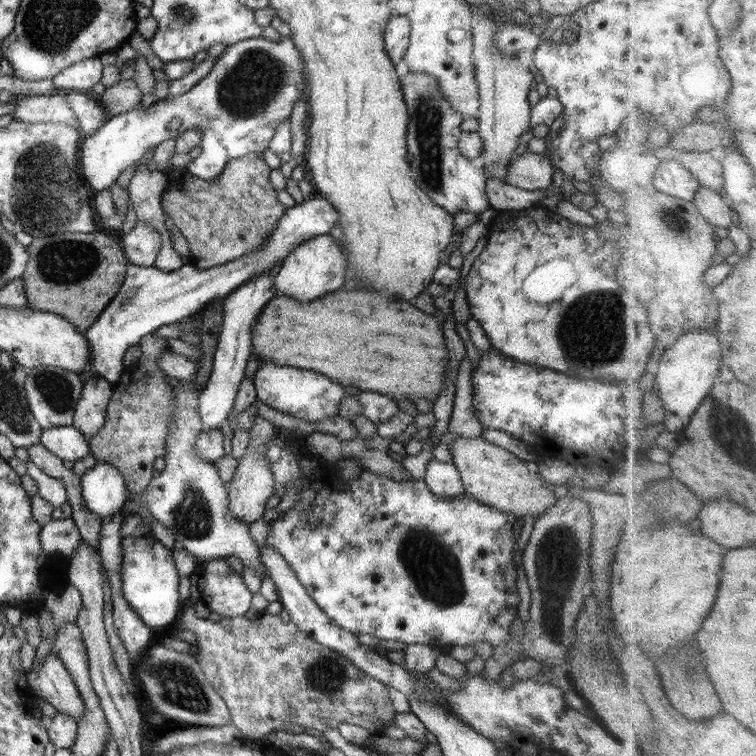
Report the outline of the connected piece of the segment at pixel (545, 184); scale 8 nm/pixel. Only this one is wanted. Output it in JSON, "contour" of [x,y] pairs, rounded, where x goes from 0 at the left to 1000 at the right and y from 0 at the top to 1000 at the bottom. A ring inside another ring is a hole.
{"contour":[[[694,202],[675,214],[667,242],[690,251],[725,251],[733,222],[721,204]]]}

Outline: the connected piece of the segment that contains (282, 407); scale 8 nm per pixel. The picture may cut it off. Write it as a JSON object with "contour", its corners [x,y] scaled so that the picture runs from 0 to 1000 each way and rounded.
{"contour":[[[351,479],[344,481],[335,503],[340,528],[357,540],[389,550],[393,556],[421,560],[447,548],[452,525],[459,521],[456,511],[413,489],[370,484]]]}

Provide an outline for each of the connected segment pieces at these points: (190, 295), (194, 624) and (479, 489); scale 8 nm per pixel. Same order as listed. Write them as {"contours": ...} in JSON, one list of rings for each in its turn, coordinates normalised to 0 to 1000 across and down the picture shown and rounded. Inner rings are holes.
{"contours":[[[[415,254],[407,265],[394,263],[386,275],[380,275],[348,325],[307,347],[276,357],[265,357],[250,348],[242,349],[233,358],[210,357],[205,352],[189,353],[171,347],[159,385],[143,405],[139,405],[127,426],[111,439],[120,463],[120,480],[114,491],[124,489],[143,505],[156,507],[163,497],[165,484],[161,474],[168,460],[183,456],[193,443],[202,442],[212,431],[235,427],[251,417],[267,417],[280,397],[298,394],[300,389],[323,378],[328,370],[358,360],[362,349],[376,344],[398,320],[435,310],[447,295],[447,288],[447,280],[431,261],[426,255]]],[[[253,787],[250,791],[246,791],[246,800],[241,802],[233,825],[245,829],[246,833],[250,833],[250,836],[254,836],[254,839],[259,841],[259,849],[257,852],[257,854],[261,856],[262,865],[259,873],[278,907],[280,907],[282,913],[299,929],[306,952],[313,963],[317,964],[320,975],[348,980],[351,972],[357,971],[361,966],[372,966],[372,963],[377,963],[380,958],[393,958],[394,960],[401,960],[406,966],[422,966],[427,968],[427,966],[433,963],[446,963],[450,955],[471,958],[471,960],[484,963],[492,972],[497,972],[503,971],[507,963],[522,958],[521,947],[524,947],[525,942],[521,938],[519,926],[516,926],[512,907],[505,902],[500,902],[500,899],[496,899],[492,894],[481,892],[479,886],[474,886],[471,881],[466,880],[463,873],[455,870],[452,866],[447,865],[447,862],[430,857],[421,852],[421,849],[413,847],[413,844],[409,844],[394,832],[392,824],[385,820],[381,823],[373,820],[370,812],[362,813],[353,810],[345,810],[335,817],[325,817],[325,815],[320,813],[310,817],[294,816],[291,821],[282,823],[276,819],[261,817],[258,803],[251,800],[251,794],[257,795],[259,803],[257,788]]],[[[610,577],[595,586],[595,598],[598,611],[614,639],[615,651],[661,677],[677,679],[683,684],[706,680],[706,685],[712,685],[738,660],[728,647],[730,640],[720,639],[712,623],[698,622],[697,610],[644,582]]]]}

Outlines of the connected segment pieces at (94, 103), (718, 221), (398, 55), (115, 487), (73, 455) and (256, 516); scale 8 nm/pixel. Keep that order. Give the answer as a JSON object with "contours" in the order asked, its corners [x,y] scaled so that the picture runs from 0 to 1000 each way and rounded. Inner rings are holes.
{"contours":[[[[82,122],[82,124],[90,131],[102,153],[107,181],[124,177],[144,157],[144,149],[122,123]]],[[[930,247],[921,258],[919,270],[937,294],[947,302],[964,303],[975,295],[975,291],[966,283],[968,272],[962,269],[954,254]]],[[[519,19],[512,26],[512,33],[507,42],[508,63],[522,87],[532,82],[541,62],[542,41],[544,29],[536,20]]],[[[128,610],[107,630],[107,652],[114,672],[132,688],[161,679],[171,648],[153,616]]],[[[95,562],[57,567],[53,587],[83,610],[91,608],[97,612],[120,598],[118,581]]],[[[341,550],[333,565],[331,566],[332,581],[327,590],[323,603],[317,604],[313,618],[304,638],[299,639],[303,648],[303,671],[308,684],[316,685],[328,696],[332,690],[347,687],[352,673],[352,664],[364,653],[364,638],[361,627],[356,620],[353,608],[351,607],[351,595],[353,595],[353,585],[358,577],[364,574],[364,563],[357,561],[354,556]]]]}

